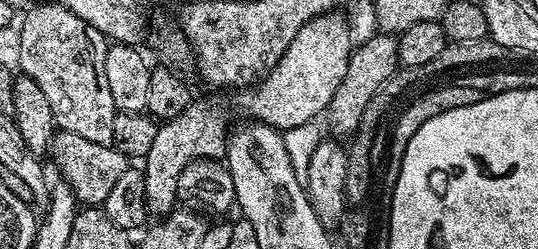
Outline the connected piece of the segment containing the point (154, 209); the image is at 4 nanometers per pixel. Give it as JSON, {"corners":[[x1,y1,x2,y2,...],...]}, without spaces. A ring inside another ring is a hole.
{"corners":[[193,103,178,117,163,120,155,128,152,137,152,147,142,160,144,174,144,199,147,210,156,217,171,215,177,206,176,186,178,177,186,165,195,159,223,160,228,154,229,124,224,124,224,119,218,112,212,111,208,103]]}

